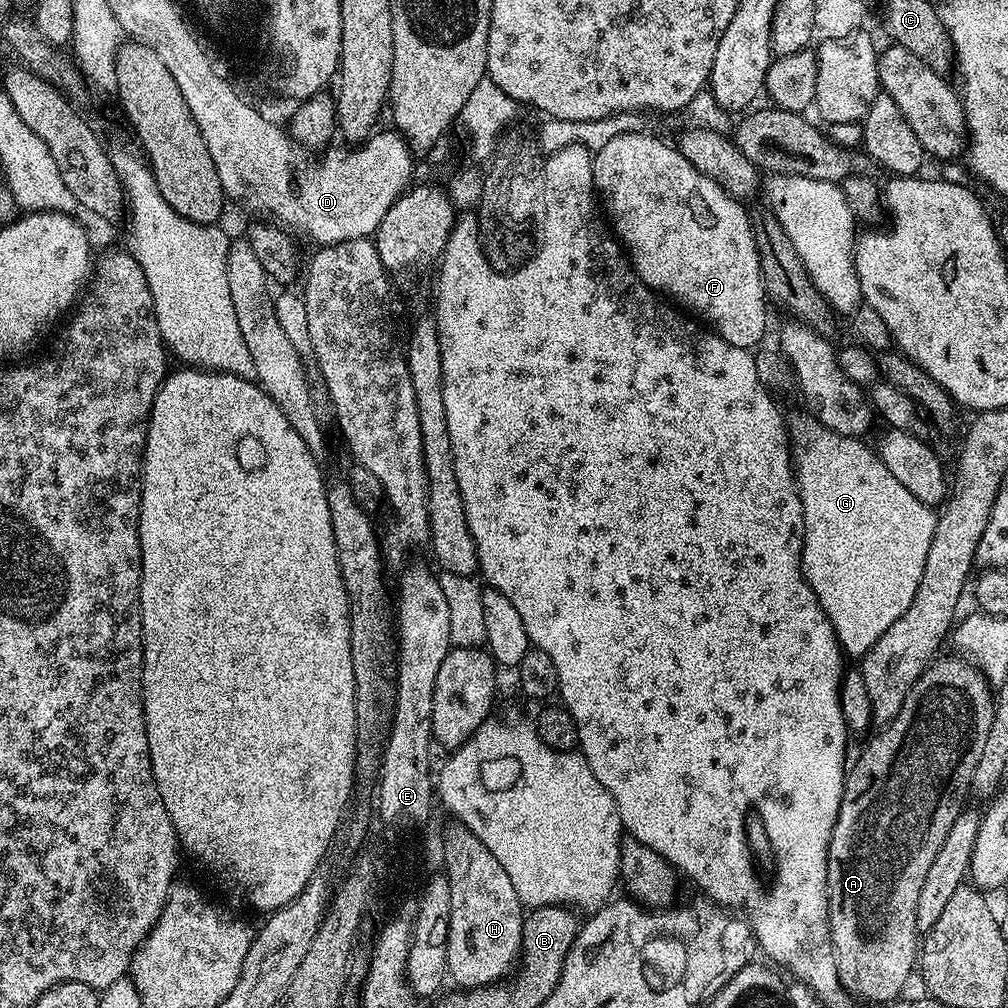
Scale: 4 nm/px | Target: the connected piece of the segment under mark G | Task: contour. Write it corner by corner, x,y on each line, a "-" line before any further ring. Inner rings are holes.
815,418
807,419
790,424
794,479
804,507
804,577
832,624
841,649
849,657
862,658
906,614
910,602
914,602
918,582
922,582
922,570
926,570
926,554
930,554
930,542
934,542
937,513
929,505
918,502
882,466
875,451
869,445
867,448
863,439
843,436
823,428

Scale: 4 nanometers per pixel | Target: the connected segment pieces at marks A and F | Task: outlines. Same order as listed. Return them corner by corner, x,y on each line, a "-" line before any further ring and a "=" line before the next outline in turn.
937,658
937,659
935,659
935,660
933,660
933,661
932,661
932,663
931,663
931,664
929,664
929,665
928,665
928,667
927,667
927,668
925,668
925,669
924,669
924,672
923,672
923,673
922,673
922,674
921,674
921,676
920,676
920,677
919,677
919,678
918,678
918,682
914,682
914,686
913,686
913,687
912,687
912,689
911,689
911,690
910,690
910,694
906,694
906,702
902,702
902,710
898,710
898,714
897,714
897,715
896,715
896,716
895,716
895,718
893,718
893,720
892,720
892,721
890,721
890,722
889,722
889,723
888,723
888,724
885,724
885,725
883,725
883,728
882,728
882,731
881,731
881,732
884,732
884,733
882,733
882,734
881,734
881,736
876,736
876,737
874,737
874,738
873,738
873,740
872,740
872,741
870,741
870,742
869,742
869,744
868,744
868,745
866,745
866,746
865,746
865,748
864,748
864,753
862,753
862,754
861,754
861,756
860,756
860,757
858,757
858,758
857,758
857,760
856,760
856,761
854,761
854,762
853,762
853,764
852,764
852,761
851,761
851,764
850,764
850,767
849,767
849,768
848,768
848,769
847,769
847,772
846,772
846,775
845,775
845,778
844,778
844,793
843,793
843,794
842,794
842,806
841,806
841,807
840,807
840,809
839,809
839,810
838,810
838,818
837,818
837,819
836,819
836,821
835,821
835,822
834,822
834,830
833,830
833,831
832,831
832,837
831,837
831,838
830,838
830,846
829,846
829,847
828,847
828,865
827,865
827,866
826,866
826,894
827,894
827,895
828,895
828,929
829,929
829,930
830,930
830,938
831,938
831,939
832,939
832,952
833,952
833,953
834,953
834,954
835,954
835,955
836,955
836,965
837,965
837,966
838,966
838,970
839,970
839,971
840,971
840,985
842,985
842,986
843,986
843,988
845,988
845,990
847,990
847,991
848,991
848,994
849,994
849,996
851,996
851,997
853,997
853,998
855,998
855,999
856,999
856,1000
857,1000
857,1001
860,1001
860,1002
863,1002
863,1000
869,1000
869,1002
870,1002
870,1003
872,1003
872,1004
884,1004
884,1003
886,1003
886,1002
887,1002
887,1000
889,1000
889,1002
892,1002
892,1001
895,1001
895,1000
896,1000
896,999
897,999
897,997
899,997
899,996
900,996
900,995
901,995
901,993
903,993
903,992
900,992
900,991
902,991
902,990
903,990
903,988
904,988
904,987
906,987
906,986
907,986
907,984
908,984
908,979
910,979
910,978
911,978
911,976
914,976
914,969
915,969
915,968
916,968
916,967
917,967
917,964
918,964
918,933
917,933
917,930
916,930
916,911
917,911
917,910
918,910
918,894
919,894
919,893
920,893
920,892
921,892
921,891
922,891
922,878
926,878
926,874
927,874
927,872
928,872
928,871
930,871
930,866
931,866
931,865
932,865
932,864
933,864
933,863
934,863
934,857
935,857
935,856
936,856
936,855
938,855
938,850
942,850
942,842
946,842
946,834
950,834
950,826
954,826
954,818
958,818
958,814
959,814
959,813
960,813
960,812
962,812
962,811
965,811
965,808
966,808
966,804
964,804
964,799
966,799
966,798
967,798
967,799
969,799
969,796
970,796
970,793
971,793
971,790
972,790
972,779
973,779
973,778
974,778
974,770
975,770
975,769
976,769
976,767
977,767
977,766
978,766
978,758
982,758
982,746
986,746
986,738
990,738
990,726
991,726
991,725
992,725
992,724
993,724
993,722
994,722
994,721
996,721
996,705
995,705
995,703
994,703
994,688
993,688
993,685
991,685
991,684
989,684
989,682
988,682
988,680
987,680
987,678
985,678
985,677
984,677
984,675
982,675
982,674
981,674
981,672
980,672
980,669
979,669
979,668
977,668
977,667
976,667
976,665
975,665
975,664
973,664
973,663
971,663
971,662
969,662
969,661
967,661
967,660
965,660
965,659
963,659
963,658
955,658
955,659
956,659
956,660
943,660
943,658
=
651,131
620,133
594,152
592,173
611,231
626,249
642,282
653,292
673,296
668,298
677,305
685,304
680,306
689,313
697,312
692,314
726,342
739,348
755,349
755,344
768,328
770,304
764,291
764,276
760,272
756,234
752,230
750,215
744,209
747,207
726,194
718,182
706,178
702,170
694,170
679,147
672,145
671,148
666,141
652,135

